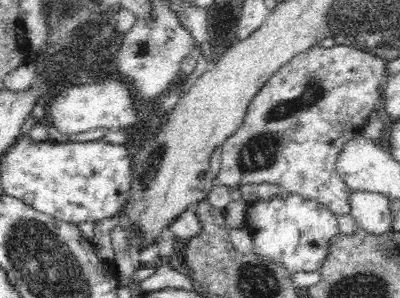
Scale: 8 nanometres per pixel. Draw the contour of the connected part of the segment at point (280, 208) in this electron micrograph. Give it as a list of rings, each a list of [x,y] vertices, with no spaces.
[[[288,194],[251,202],[246,211],[246,226],[252,237],[251,253],[281,264],[291,273],[318,271],[330,252],[329,242],[339,233],[337,215],[322,206],[317,200],[310,200],[298,194]]]

